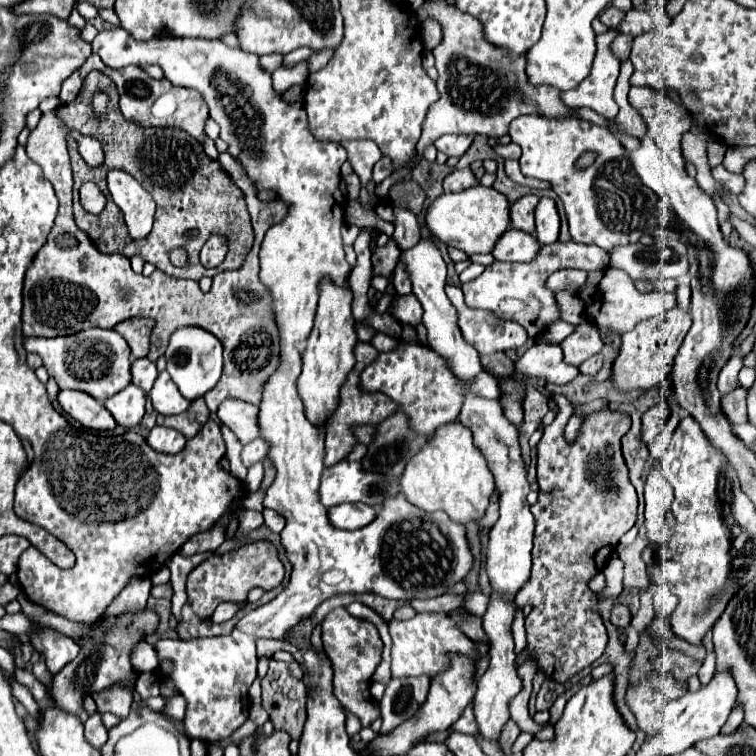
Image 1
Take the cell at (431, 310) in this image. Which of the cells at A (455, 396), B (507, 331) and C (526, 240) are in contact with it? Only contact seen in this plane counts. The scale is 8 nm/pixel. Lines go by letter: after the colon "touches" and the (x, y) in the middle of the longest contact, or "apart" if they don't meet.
A: touches (451, 368)
B: touches (458, 323)
C: apart

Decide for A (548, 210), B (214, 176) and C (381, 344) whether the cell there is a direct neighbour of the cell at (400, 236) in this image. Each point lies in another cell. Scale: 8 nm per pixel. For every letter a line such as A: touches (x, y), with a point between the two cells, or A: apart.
A: apart
B: apart
C: apart

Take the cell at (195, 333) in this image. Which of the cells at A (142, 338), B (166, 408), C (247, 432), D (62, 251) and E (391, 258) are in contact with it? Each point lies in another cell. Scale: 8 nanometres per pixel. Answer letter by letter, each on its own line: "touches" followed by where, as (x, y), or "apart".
A: apart
B: touches (177, 386)
C: apart
D: touches (221, 353)
E: apart

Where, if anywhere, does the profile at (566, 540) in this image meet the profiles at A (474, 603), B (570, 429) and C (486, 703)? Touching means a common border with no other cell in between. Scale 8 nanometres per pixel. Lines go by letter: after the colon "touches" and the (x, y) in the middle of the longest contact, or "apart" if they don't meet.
A: apart
B: touches (564, 428)
C: touches (531, 553)

